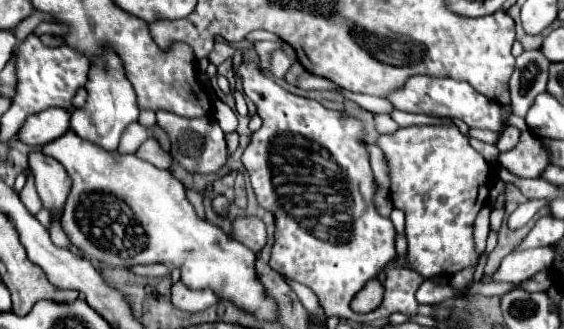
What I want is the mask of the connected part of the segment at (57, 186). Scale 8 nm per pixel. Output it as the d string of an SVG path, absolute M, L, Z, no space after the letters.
M34 150L28 154L28 168L34 174L34 184L44 208L48 212L62 208L70 190L70 178L64 166L40 150Z

